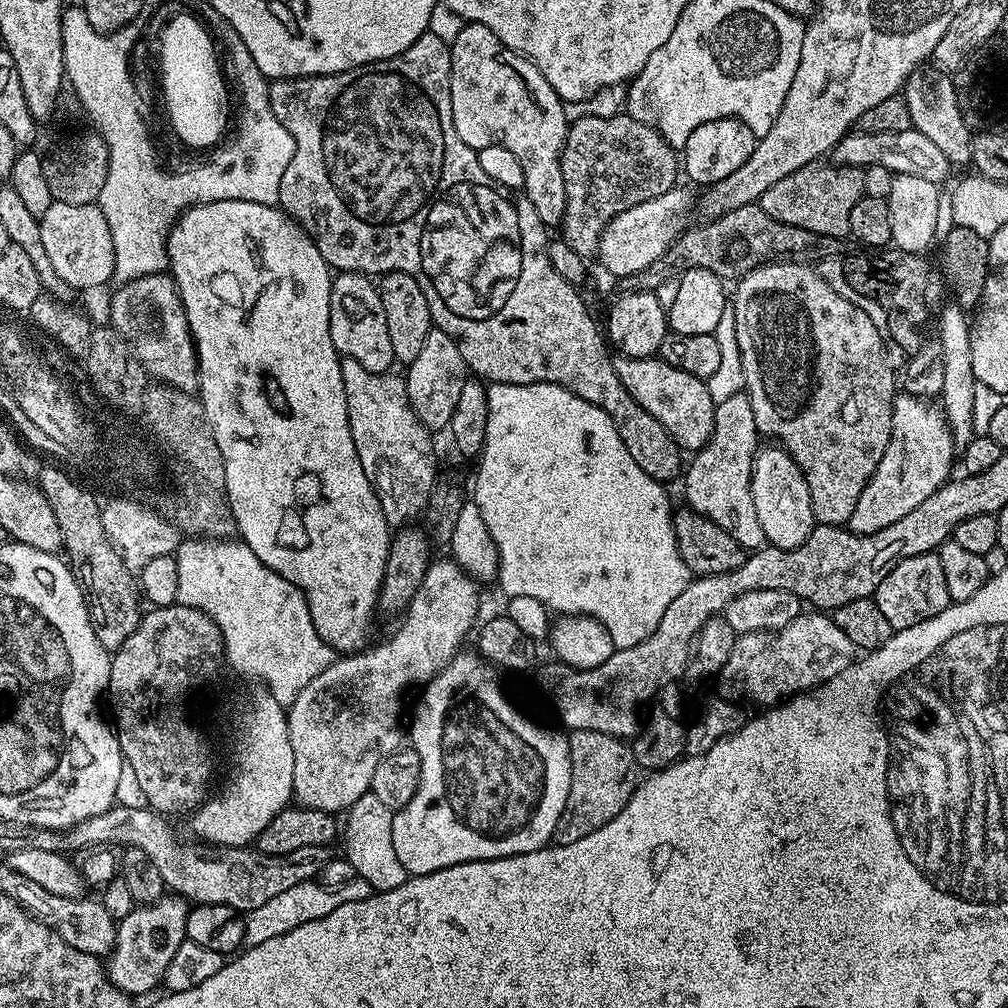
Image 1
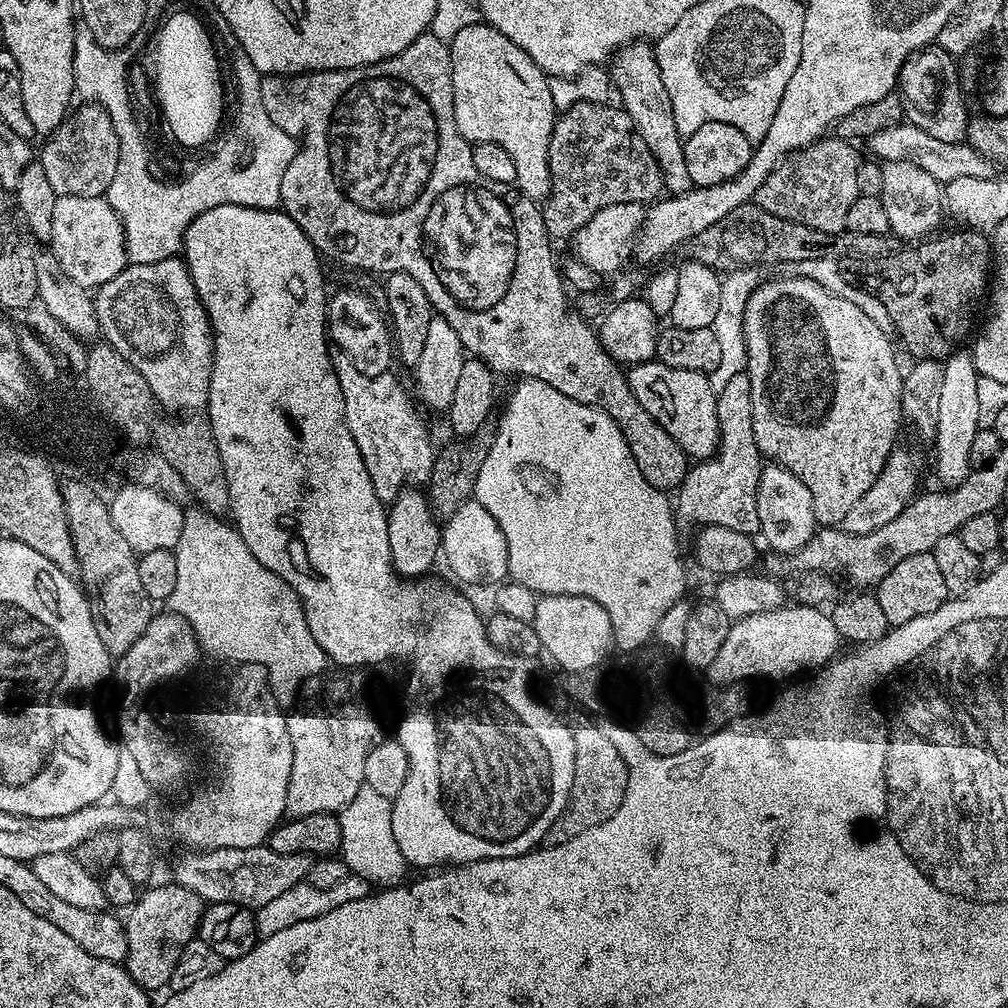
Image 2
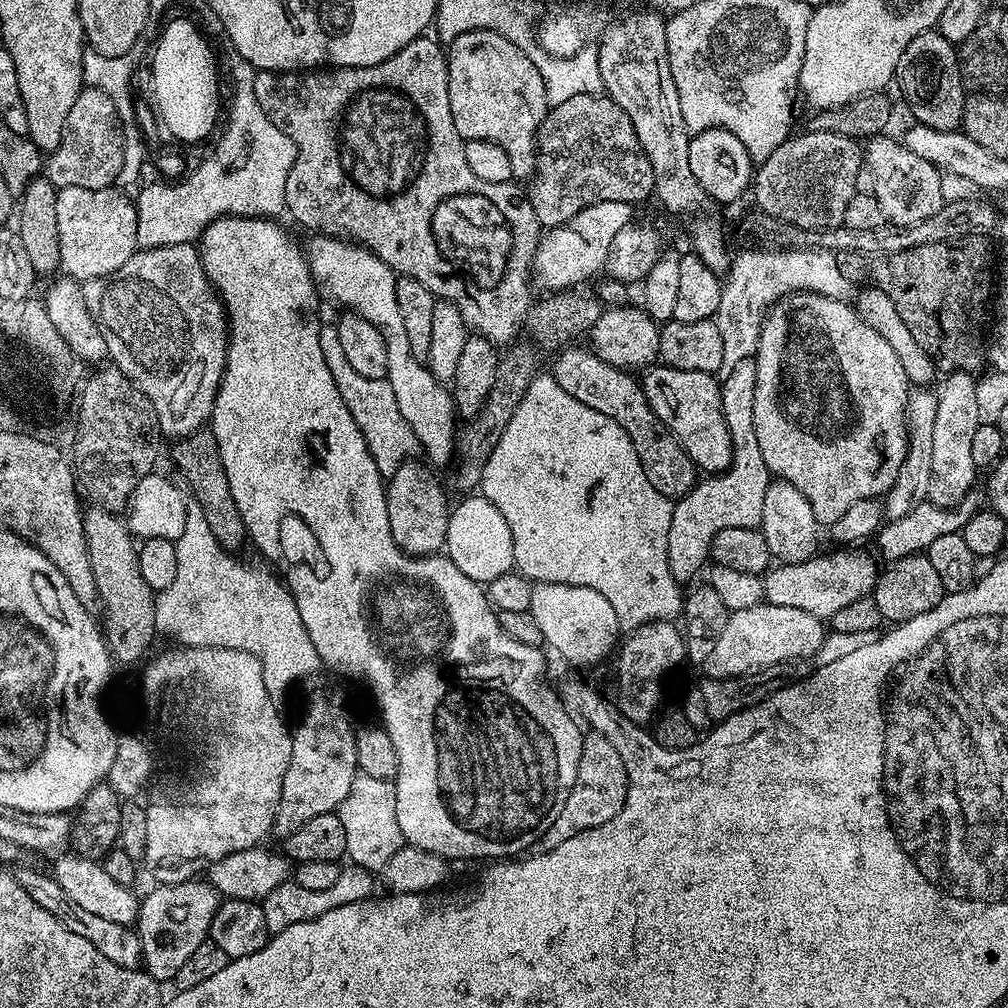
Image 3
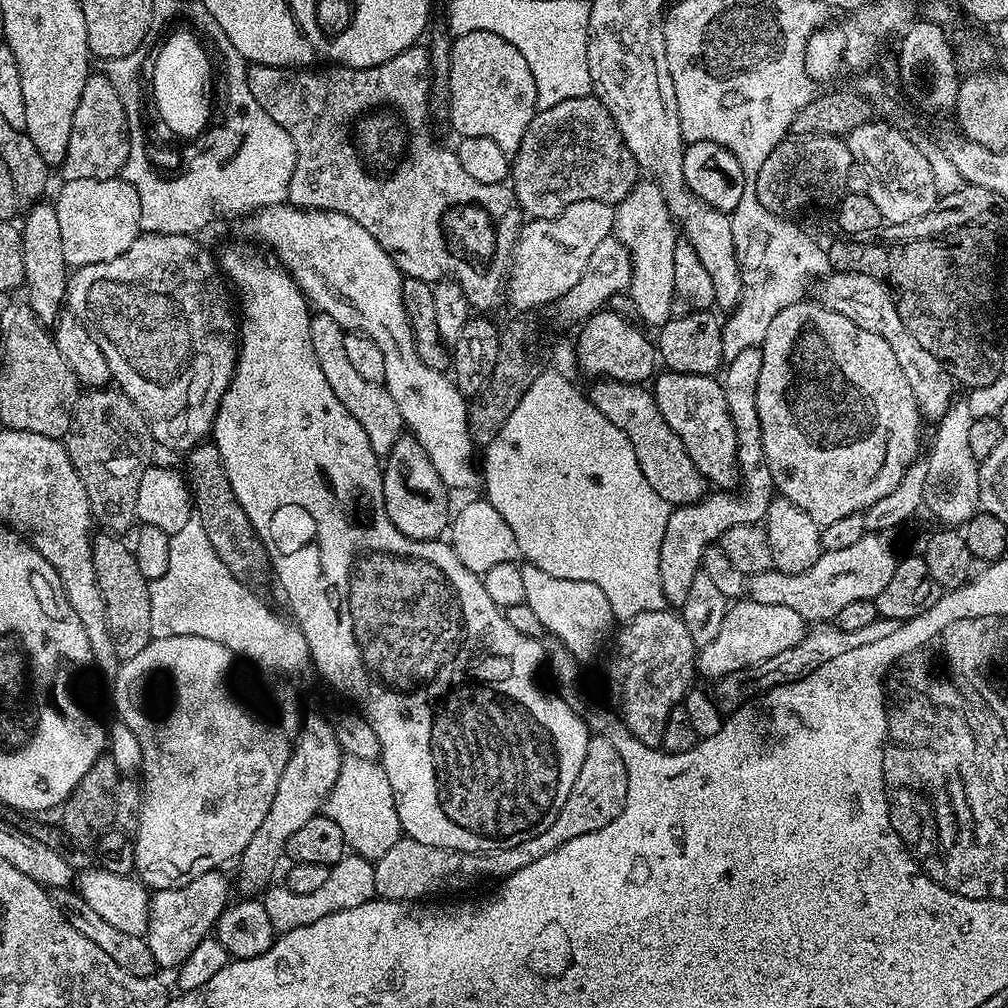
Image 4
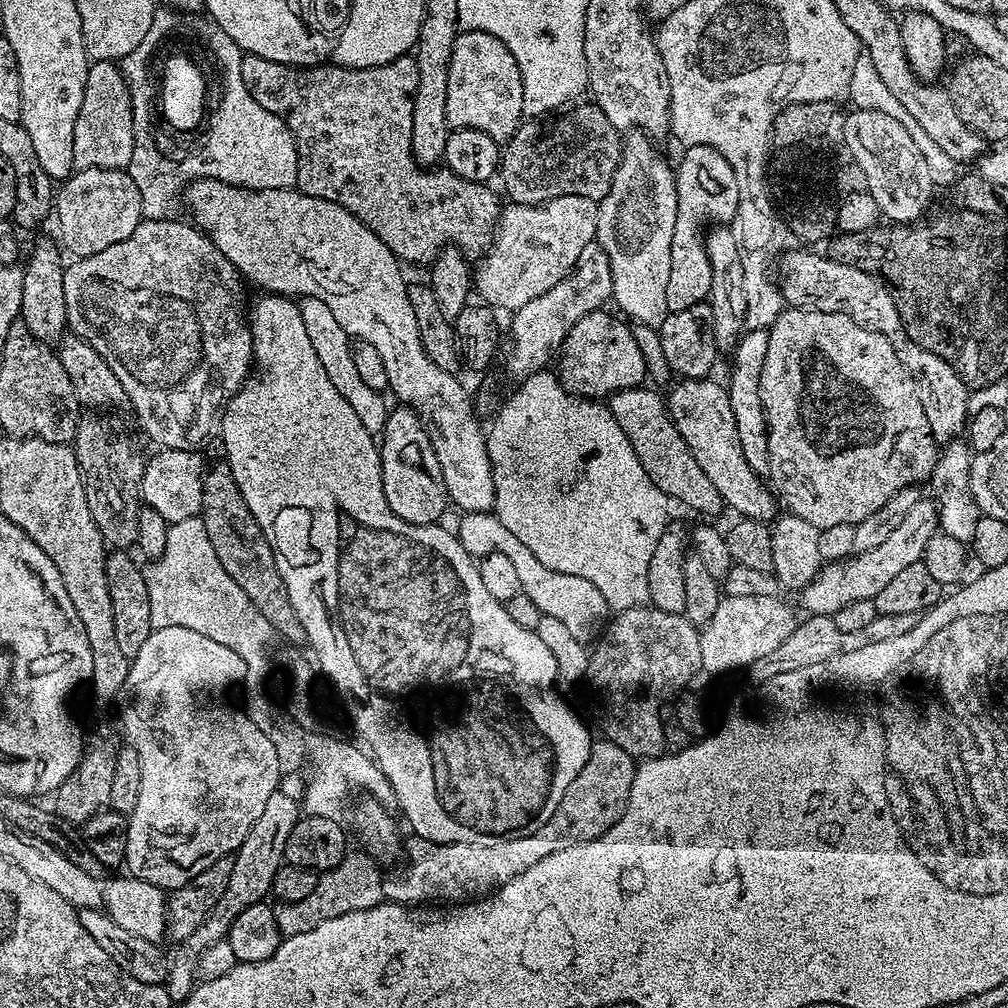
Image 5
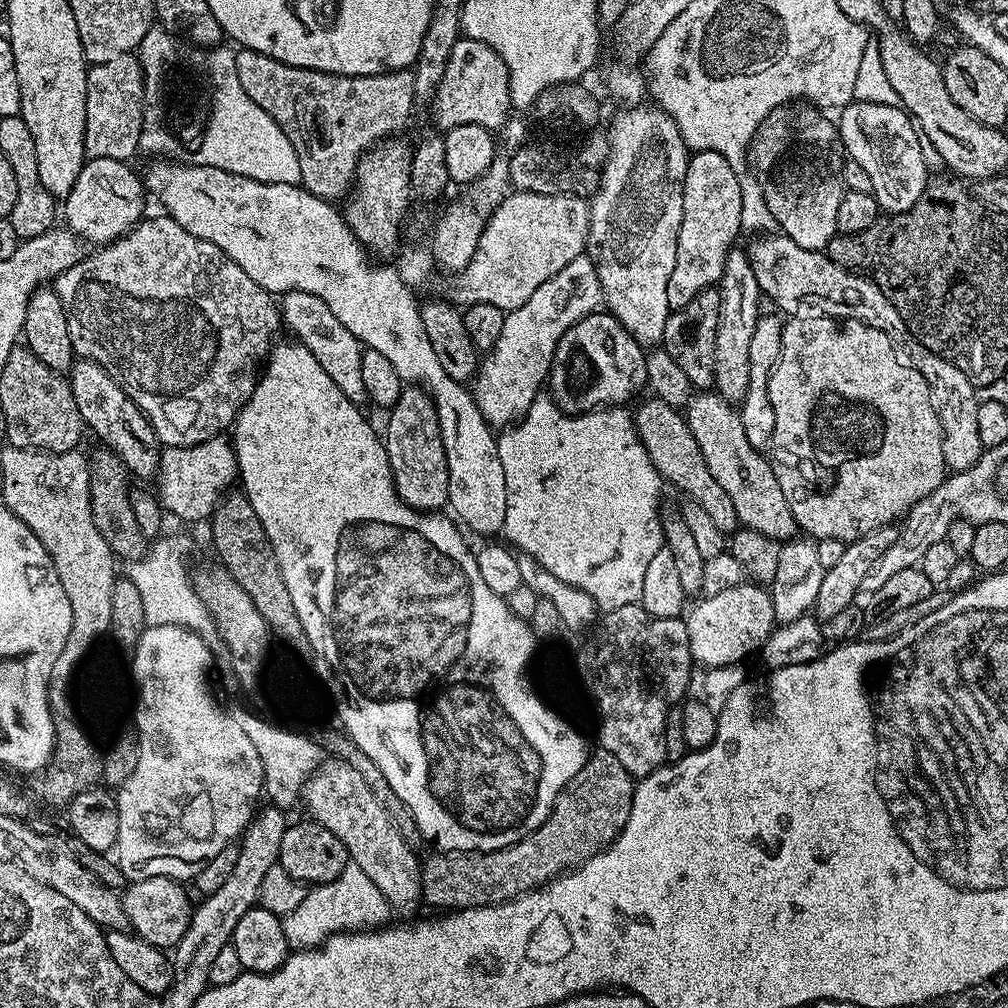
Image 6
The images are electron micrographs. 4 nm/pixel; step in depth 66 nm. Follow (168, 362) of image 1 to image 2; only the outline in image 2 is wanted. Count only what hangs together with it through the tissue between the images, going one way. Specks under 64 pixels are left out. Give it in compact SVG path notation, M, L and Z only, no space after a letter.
M171 256L157 264L128 264L110 282L95 289L96 317L100 336L150 386L152 396L161 409L172 414L196 414L207 405L212 373L212 337L208 315L196 293L194 282L183 259Z

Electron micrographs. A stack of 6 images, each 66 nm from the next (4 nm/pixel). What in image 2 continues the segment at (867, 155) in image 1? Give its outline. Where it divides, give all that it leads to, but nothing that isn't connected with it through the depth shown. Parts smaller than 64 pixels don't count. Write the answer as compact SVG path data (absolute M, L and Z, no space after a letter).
M901 122L898 125L890 126L889 129L882 130L881 133L874 134L866 140L866 146L872 152L871 155L880 162L898 162L913 164L918 166L918 170L926 170L941 185L954 182L954 178L990 178L994 175L994 165L978 150L974 150L967 142L954 144L952 142L942 142L938 138L930 138L926 130L918 130L918 126Z

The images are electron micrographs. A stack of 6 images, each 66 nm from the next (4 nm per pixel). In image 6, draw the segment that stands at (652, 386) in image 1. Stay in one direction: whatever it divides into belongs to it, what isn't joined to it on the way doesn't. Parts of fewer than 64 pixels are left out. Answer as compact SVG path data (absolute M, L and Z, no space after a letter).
M700 390L686 405L686 419L702 450L702 458L706 458L706 470L714 474L730 502L734 502L734 514L738 514L740 524L781 542L793 539L798 532L796 519L782 494L782 486L778 486L769 457L750 446L739 411L722 399L719 392Z

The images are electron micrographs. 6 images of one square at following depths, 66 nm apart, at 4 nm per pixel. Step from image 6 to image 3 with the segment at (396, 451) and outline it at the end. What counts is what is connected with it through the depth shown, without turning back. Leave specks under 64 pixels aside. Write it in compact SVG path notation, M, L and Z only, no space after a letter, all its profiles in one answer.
M416 458L405 460L392 476L387 477L388 525L394 542L406 555L430 556L444 548L450 505L443 486L436 481L435 474L431 472L433 469L427 463L419 464L417 460Z

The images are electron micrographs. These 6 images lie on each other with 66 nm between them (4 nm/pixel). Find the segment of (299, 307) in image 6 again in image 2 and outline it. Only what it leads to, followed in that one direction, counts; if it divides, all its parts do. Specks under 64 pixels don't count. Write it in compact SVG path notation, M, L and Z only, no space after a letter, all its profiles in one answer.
M331 347L329 352L332 369L338 377L339 388L342 390L344 417L355 444L359 446L359 453L362 454L367 473L370 474L370 480L374 485L374 492L378 494L381 503L392 503L407 486L425 485L432 476L436 448L432 446L421 418L414 412L405 388L392 372L374 377L362 374L360 370L355 369L354 362L350 361L340 348Z

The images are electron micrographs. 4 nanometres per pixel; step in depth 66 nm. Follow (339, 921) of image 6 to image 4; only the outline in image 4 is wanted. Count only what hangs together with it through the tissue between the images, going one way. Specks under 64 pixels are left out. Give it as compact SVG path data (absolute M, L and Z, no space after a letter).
M345 854L337 864L331 865L325 884L310 894L294 894L286 886L276 887L269 887L263 893L262 902L266 906L270 926L274 926L277 934L298 930L298 926L310 926L318 922L318 918L326 918L326 914L362 906L366 902L377 899L374 886L374 863L366 857L355 854Z

